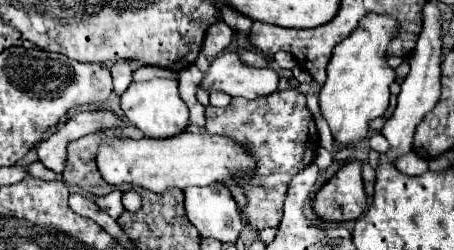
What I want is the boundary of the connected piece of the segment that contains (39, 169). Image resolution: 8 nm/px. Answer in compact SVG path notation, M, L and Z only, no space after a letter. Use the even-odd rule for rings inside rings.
M34 162L34 164L30 166L30 170L28 170L28 176L34 176L34 178L46 181L58 179L58 175L46 168L42 162Z

